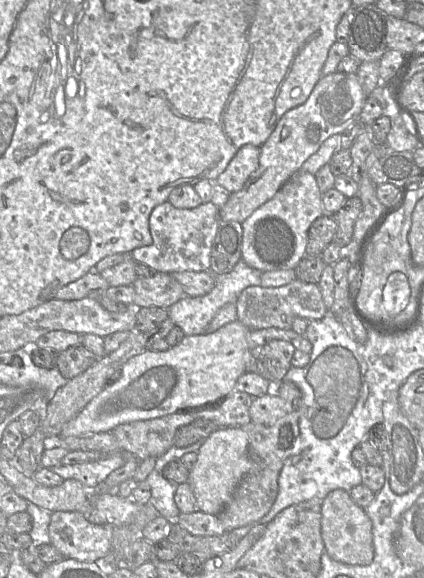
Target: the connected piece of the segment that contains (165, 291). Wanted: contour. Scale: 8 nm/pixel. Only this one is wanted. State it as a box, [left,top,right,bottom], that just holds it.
[134,272,186,308]

